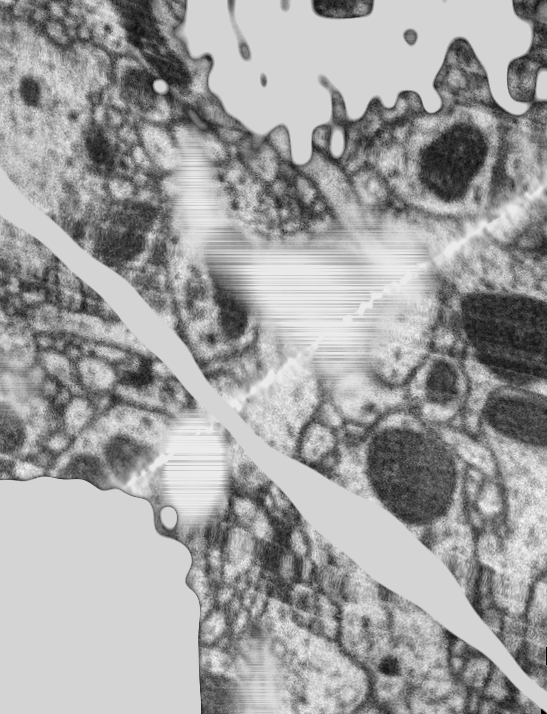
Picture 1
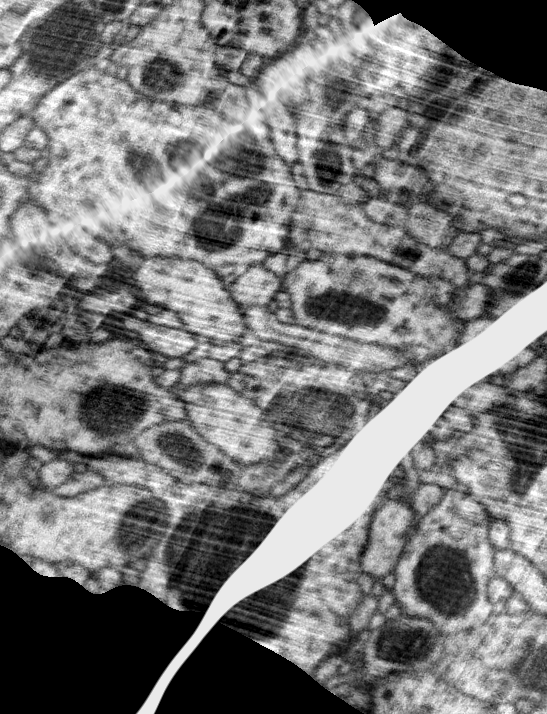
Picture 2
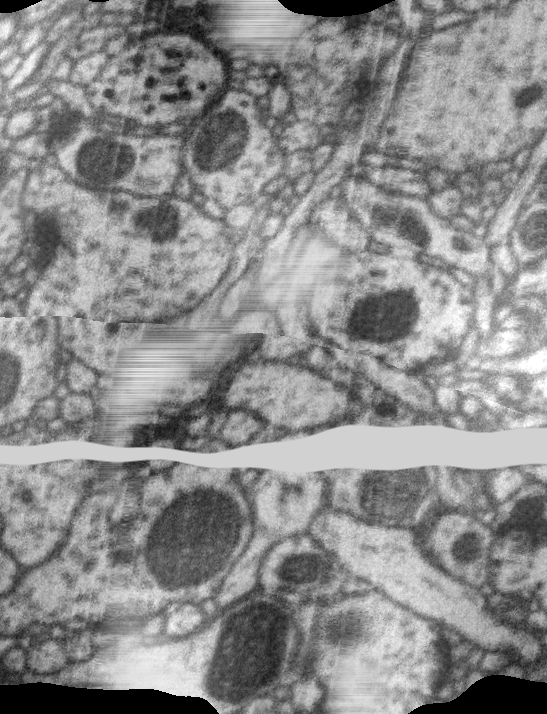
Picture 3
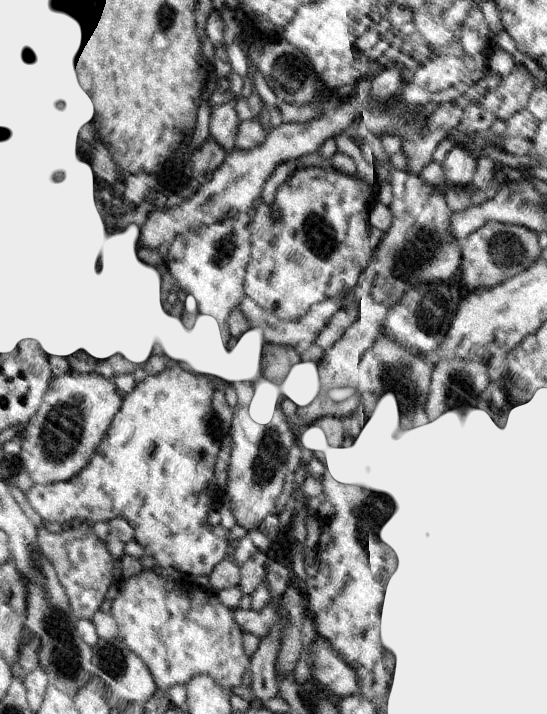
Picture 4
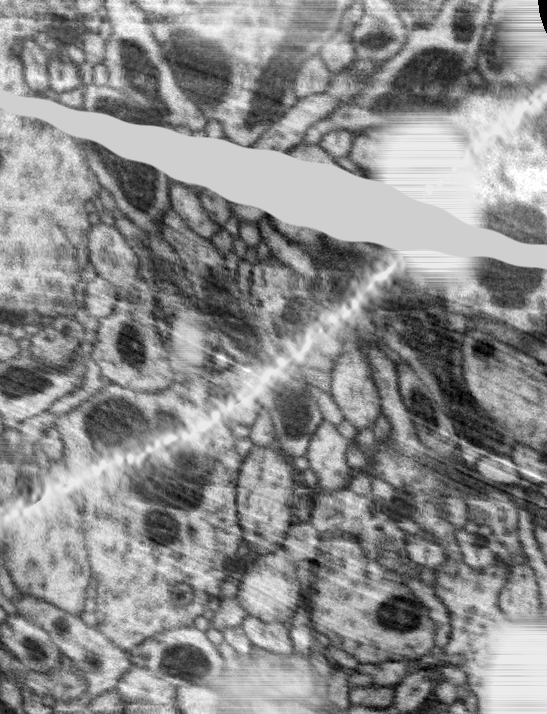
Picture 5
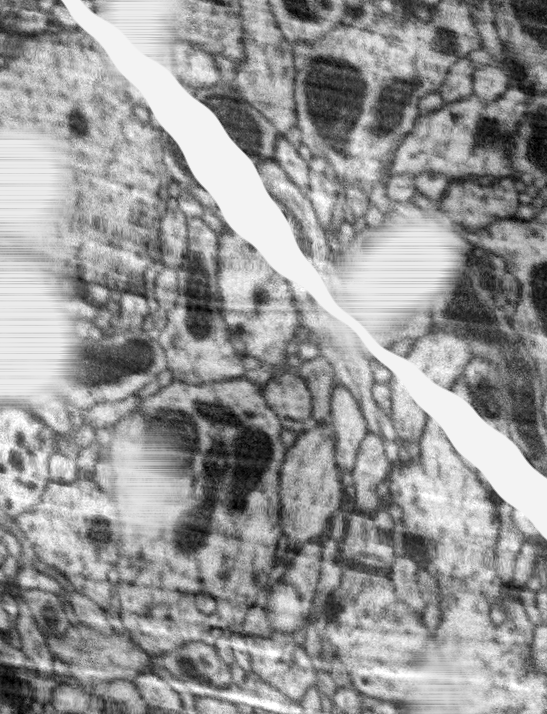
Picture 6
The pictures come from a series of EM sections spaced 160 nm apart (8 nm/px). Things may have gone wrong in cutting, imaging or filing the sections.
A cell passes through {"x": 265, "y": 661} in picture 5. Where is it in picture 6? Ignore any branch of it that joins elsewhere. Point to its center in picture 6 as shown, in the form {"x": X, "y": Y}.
{"x": 255, "y": 692}

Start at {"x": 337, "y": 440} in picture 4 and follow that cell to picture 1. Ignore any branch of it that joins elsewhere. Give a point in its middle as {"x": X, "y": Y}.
{"x": 319, "y": 443}

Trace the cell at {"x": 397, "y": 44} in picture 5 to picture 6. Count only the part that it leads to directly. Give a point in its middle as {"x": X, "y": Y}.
{"x": 489, "y": 84}

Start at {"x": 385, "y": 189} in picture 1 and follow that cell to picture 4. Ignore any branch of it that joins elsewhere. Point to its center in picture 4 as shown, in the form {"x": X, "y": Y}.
{"x": 458, "y": 167}

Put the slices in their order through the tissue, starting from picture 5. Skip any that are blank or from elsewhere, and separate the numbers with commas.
5, 6, 2, 1, 3, 4

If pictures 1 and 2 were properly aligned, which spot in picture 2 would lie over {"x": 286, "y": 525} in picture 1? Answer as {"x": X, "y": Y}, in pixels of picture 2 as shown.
{"x": 128, "y": 321}

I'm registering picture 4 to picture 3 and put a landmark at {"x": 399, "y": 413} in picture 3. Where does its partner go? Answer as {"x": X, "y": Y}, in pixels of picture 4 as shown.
{"x": 384, "y": 270}

